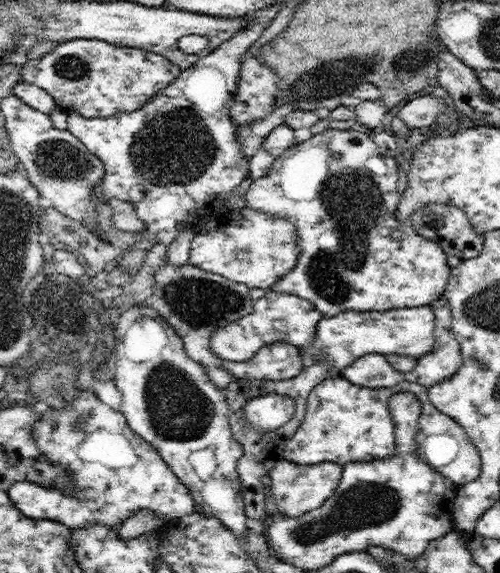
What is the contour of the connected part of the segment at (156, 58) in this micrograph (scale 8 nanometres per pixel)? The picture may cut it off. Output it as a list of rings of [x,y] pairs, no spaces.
[[[73,39],[58,44],[41,58],[27,60],[21,70],[21,79],[45,90],[55,99],[56,106],[65,112],[73,111],[85,118],[105,118],[115,113],[140,109],[159,90],[165,90],[182,70],[161,54],[129,48],[97,39]]]

